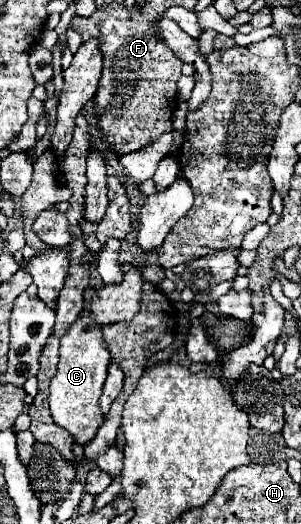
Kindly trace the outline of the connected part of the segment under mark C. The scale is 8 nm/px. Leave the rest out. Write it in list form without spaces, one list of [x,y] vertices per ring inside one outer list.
[[[82,315],[66,335],[60,339],[60,361],[56,365],[56,375],[50,381],[50,413],[54,421],[72,433],[74,441],[86,445],[94,439],[98,427],[104,423],[104,415],[100,411],[98,399],[102,393],[102,385],[106,381],[106,369],[110,365],[110,351],[102,337],[102,331],[96,323]]]

